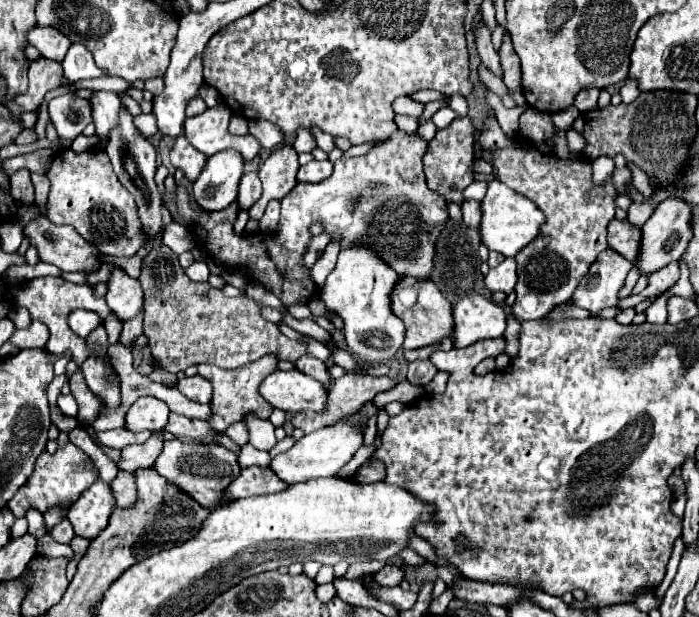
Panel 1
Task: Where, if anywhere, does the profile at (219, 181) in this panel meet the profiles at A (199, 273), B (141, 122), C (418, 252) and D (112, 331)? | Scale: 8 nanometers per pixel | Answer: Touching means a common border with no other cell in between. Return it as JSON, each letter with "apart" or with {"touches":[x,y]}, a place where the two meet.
{"A":"apart","B":"apart","C":{"touches":[221,209]},"D":"apart"}

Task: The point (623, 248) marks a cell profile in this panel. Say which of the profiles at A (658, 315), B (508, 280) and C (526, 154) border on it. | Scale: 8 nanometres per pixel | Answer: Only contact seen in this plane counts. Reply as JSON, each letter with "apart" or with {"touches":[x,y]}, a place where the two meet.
{"A":"apart","B":"apart","C":{"touches":[606,232]}}

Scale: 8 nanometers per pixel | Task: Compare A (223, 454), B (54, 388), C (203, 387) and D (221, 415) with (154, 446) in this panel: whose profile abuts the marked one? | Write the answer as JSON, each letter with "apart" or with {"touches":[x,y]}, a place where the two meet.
{"A":{"touches":[159,453]},"B":"apart","C":"apart","D":"apart"}

